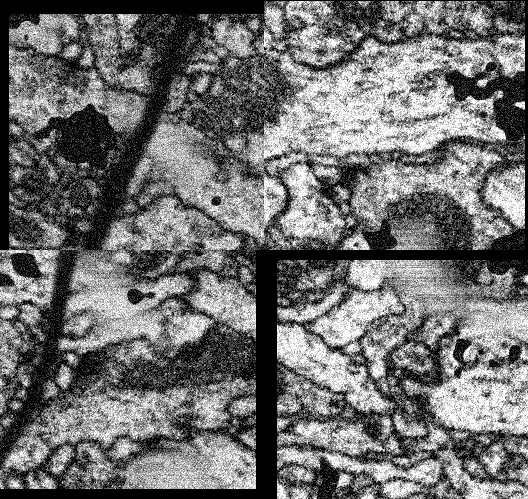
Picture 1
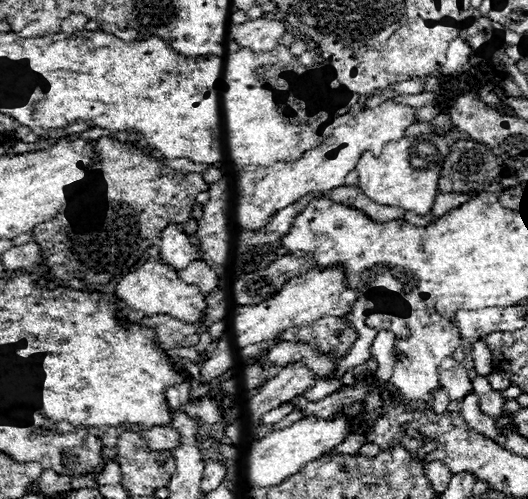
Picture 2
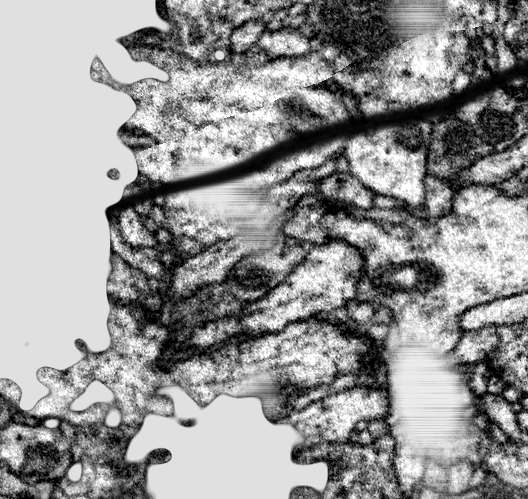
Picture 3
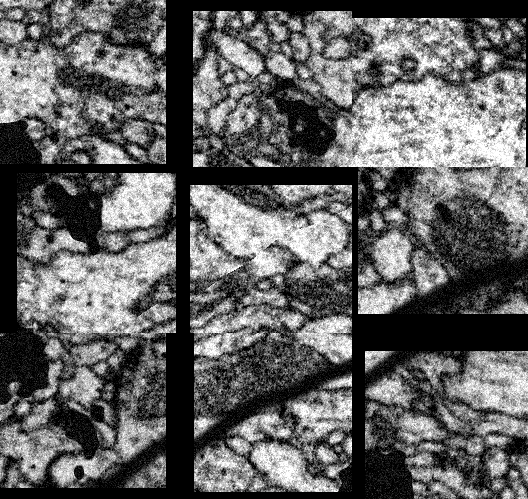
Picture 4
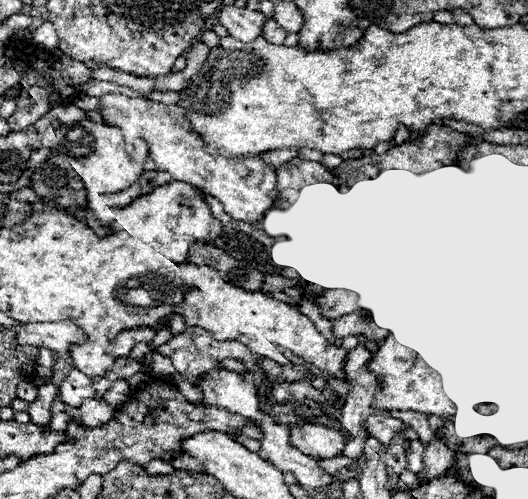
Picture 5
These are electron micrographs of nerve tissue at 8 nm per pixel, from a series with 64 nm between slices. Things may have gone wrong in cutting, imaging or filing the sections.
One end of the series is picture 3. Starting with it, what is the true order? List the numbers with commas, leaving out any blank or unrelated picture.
3, 2, 5, 1, 4

